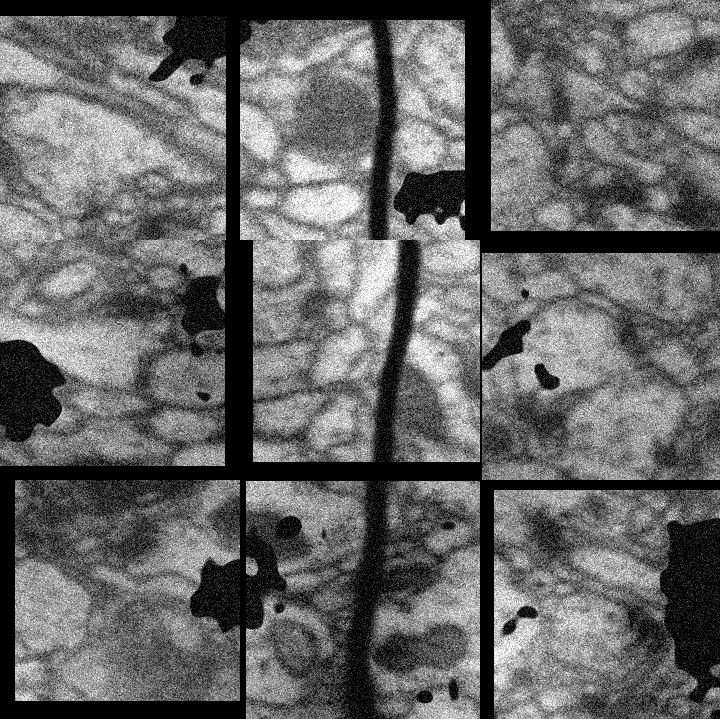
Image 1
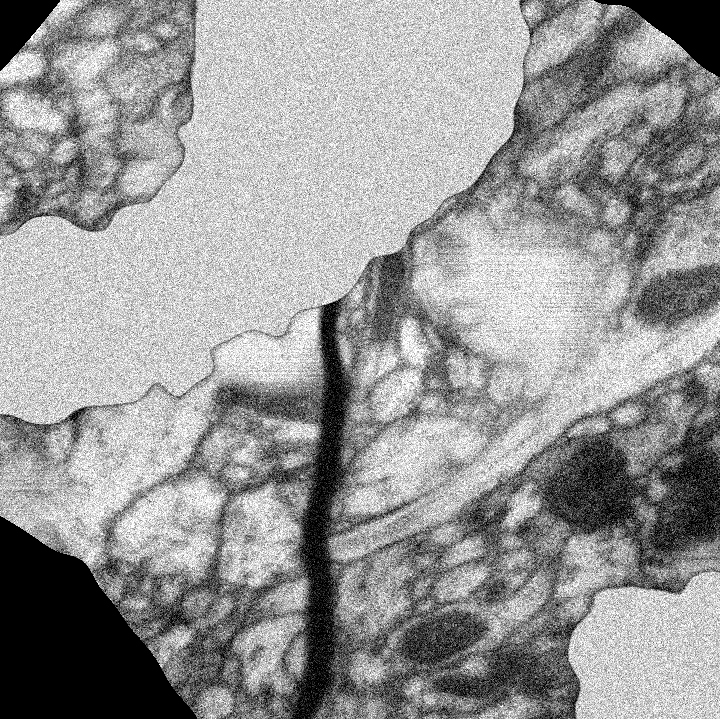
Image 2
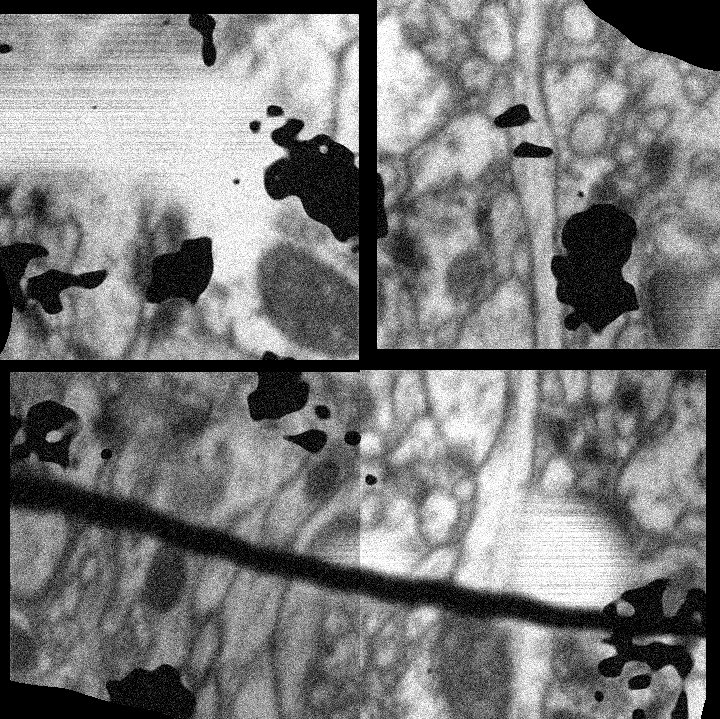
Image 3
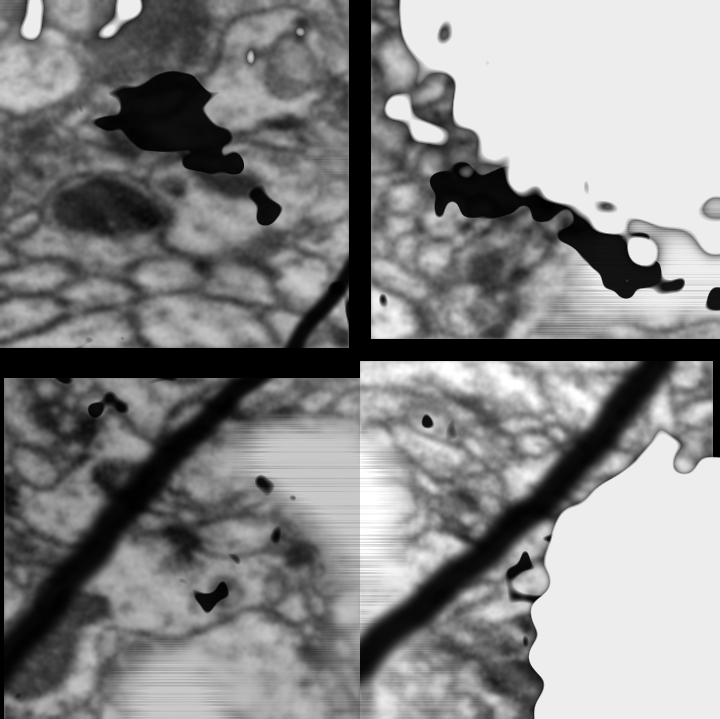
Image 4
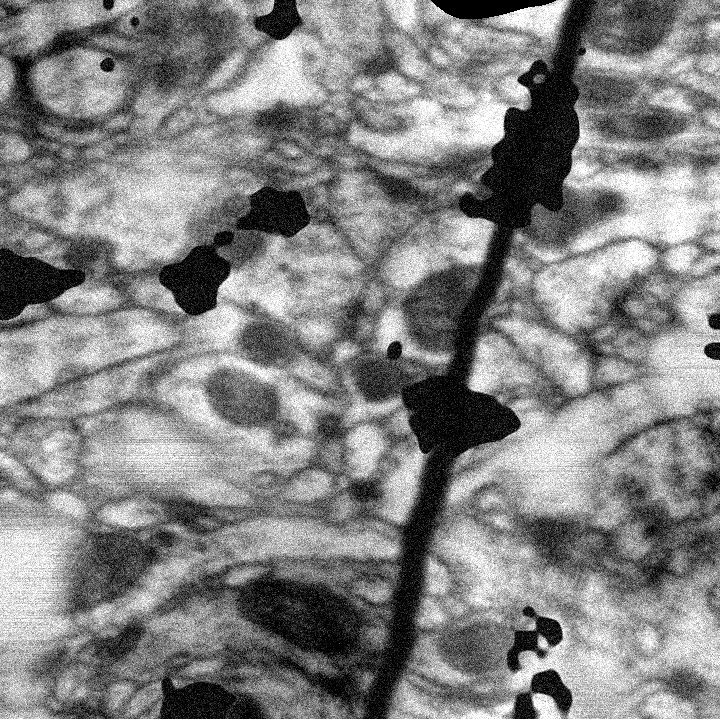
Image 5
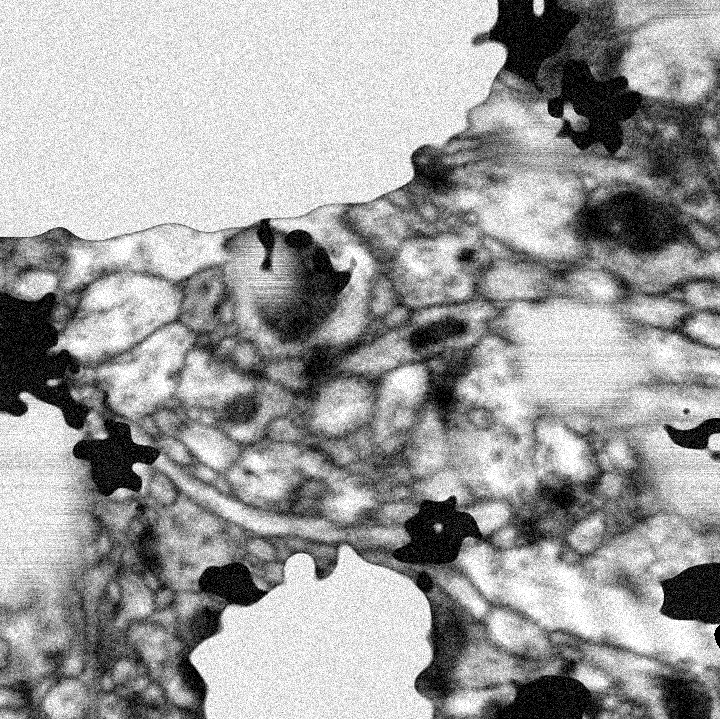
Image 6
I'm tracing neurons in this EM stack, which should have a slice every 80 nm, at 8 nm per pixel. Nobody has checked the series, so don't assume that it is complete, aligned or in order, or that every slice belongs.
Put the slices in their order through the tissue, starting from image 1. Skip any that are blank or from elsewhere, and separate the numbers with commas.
1, 4, 6, 2, 3, 5

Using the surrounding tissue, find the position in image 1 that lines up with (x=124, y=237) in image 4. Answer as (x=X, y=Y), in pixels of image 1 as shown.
(x=112, y=456)

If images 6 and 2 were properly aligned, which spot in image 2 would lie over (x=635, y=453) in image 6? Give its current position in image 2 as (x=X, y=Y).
(x=594, y=200)

